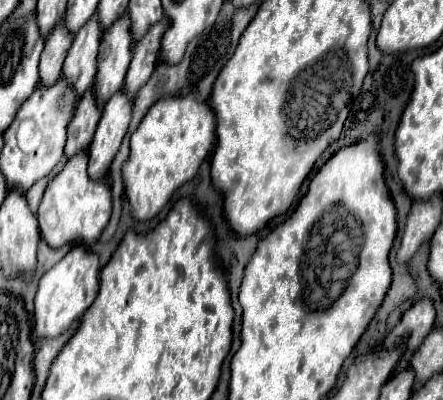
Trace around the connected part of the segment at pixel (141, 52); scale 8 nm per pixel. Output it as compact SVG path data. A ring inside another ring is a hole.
M166 20L158 22L156 26L150 28L150 32L146 34L146 38L142 38L142 42L138 42L138 46L134 48L134 56L126 74L126 82L124 82L124 90L126 94L130 94L130 98L134 98L138 94L138 90L148 82L148 78L152 76L156 64L158 64L158 50L160 50L160 38L162 32L166 30Z

